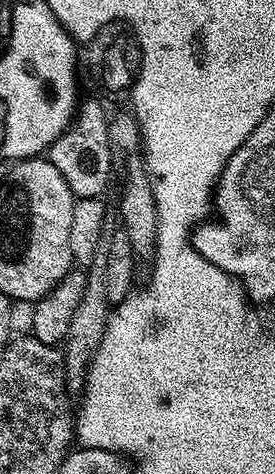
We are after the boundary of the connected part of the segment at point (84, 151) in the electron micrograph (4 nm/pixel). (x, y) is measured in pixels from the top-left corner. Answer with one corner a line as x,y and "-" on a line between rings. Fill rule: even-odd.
88,99
79,104
76,117
71,127
63,131
46,152
46,157
66,177
66,185
70,185
73,195
77,199
99,199
105,193
108,182
112,179
112,159
114,152
108,136
109,112
104,112
104,107
94,100

